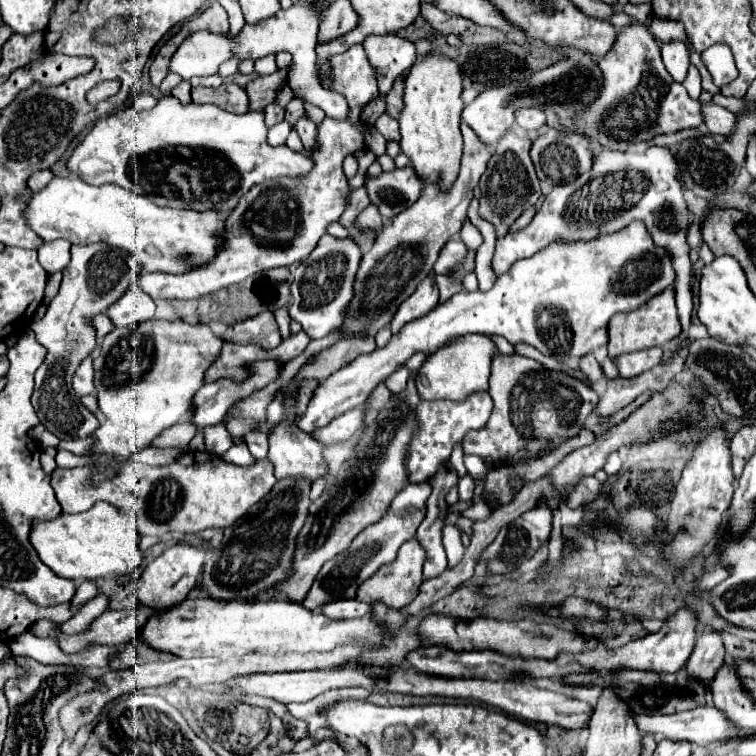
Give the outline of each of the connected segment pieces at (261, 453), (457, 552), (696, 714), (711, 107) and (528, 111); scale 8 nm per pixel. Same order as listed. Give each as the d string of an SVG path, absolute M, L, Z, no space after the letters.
M250 432L250 434L246 434L244 442L248 444L250 454L256 460L264 460L268 456L268 438L266 438L266 434L262 434L262 432Z
M446 526L444 528L444 548L448 554L448 564L456 566L462 560L464 546L462 546L462 530L458 526Z
M698 706L688 712L676 712L672 716L634 716L638 728L644 734L654 734L656 742L662 738L674 742L694 742L698 746L706 746L714 740L724 740L726 734L738 734L738 728L730 724L720 710L712 706Z
M706 102L702 106L702 120L712 134L722 134L722 136L728 136L736 124L734 114L728 112L726 108L716 106L714 102Z
M518 108L518 112L514 112L518 126L526 128L526 130L540 130L546 124L546 116L542 110L538 108Z

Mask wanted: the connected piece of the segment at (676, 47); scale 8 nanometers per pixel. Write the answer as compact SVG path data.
M670 40L670 42L662 44L662 62L664 62L666 70L672 74L672 78L676 82L682 82L686 78L688 64L690 64L686 44L680 40Z

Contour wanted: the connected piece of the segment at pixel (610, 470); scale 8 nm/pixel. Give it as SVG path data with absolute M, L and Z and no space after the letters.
M612 452L612 454L608 456L606 464L604 464L604 472L606 472L608 476L614 476L614 474L618 474L620 466L622 466L622 458L620 458L620 452Z

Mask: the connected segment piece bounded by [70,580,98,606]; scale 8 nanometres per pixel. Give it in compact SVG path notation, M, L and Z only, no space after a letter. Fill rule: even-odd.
M82 582L78 588L76 588L76 594L74 594L74 598L70 600L70 604L78 604L78 606L82 606L82 604L86 604L88 600L92 600L94 596L98 594L98 588L96 588L96 584L94 582Z

